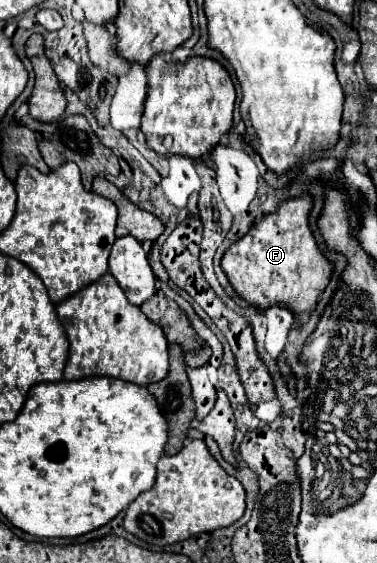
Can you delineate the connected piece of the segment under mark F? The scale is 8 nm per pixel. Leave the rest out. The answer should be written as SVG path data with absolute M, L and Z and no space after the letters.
M300 194L292 200L280 202L278 210L266 214L254 224L248 234L236 240L222 258L222 270L230 284L246 302L264 310L266 306L286 306L300 322L306 322L310 312L316 308L324 288L328 286L334 264L326 260L314 240L308 224L312 210L312 196Z

